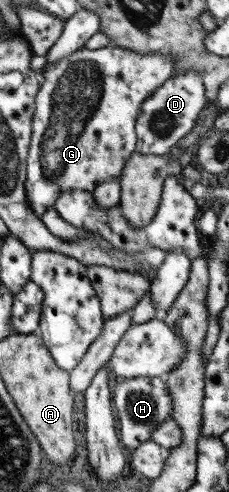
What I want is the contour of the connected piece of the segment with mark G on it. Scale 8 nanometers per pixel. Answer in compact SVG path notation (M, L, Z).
M111 46L96 50L76 49L72 54L62 57L57 63L52 63L49 67L45 68L41 87L35 98L35 113L33 116L33 125L31 126L31 141L27 154L27 177L25 182L26 196L30 206L37 214L36 218L40 219L44 211L53 206L61 192L76 189L94 192L97 185L101 182L119 178L126 161L136 151L137 134L135 133L135 122L137 121L138 109L142 102L148 98L148 95L156 90L156 87L164 84L171 77L176 63L177 60L170 55L158 53L142 54L122 47L115 48Z

